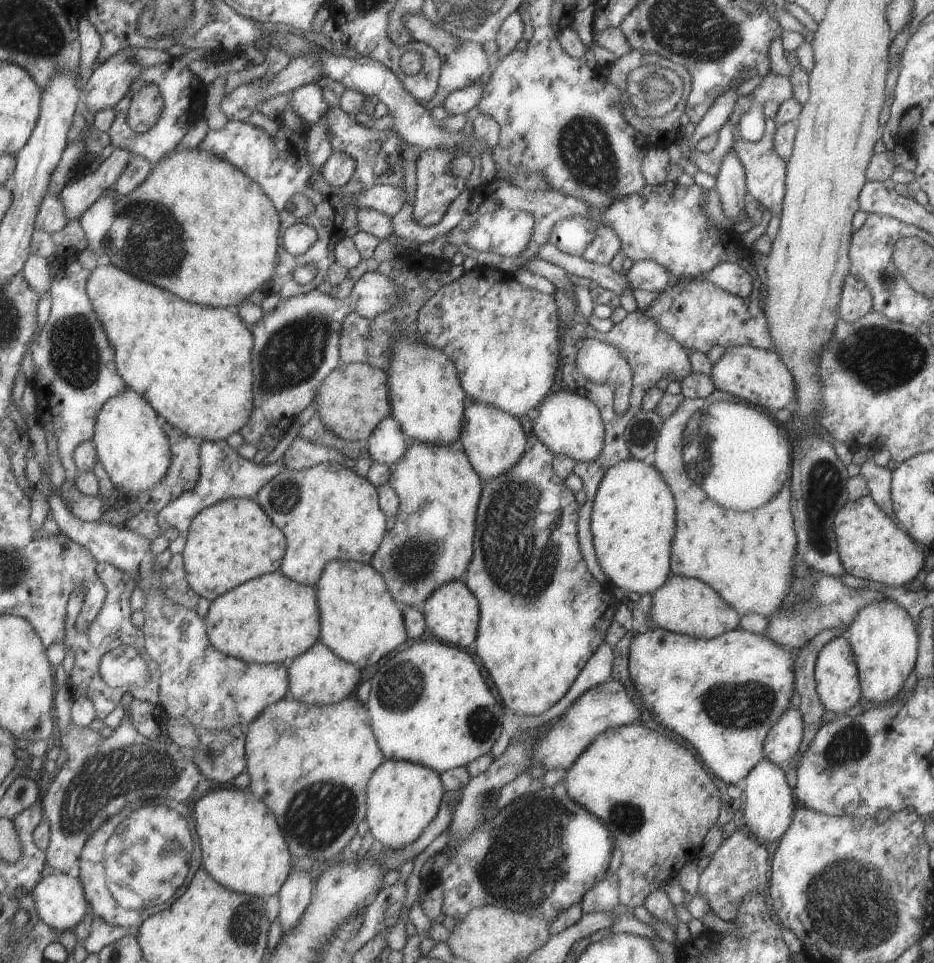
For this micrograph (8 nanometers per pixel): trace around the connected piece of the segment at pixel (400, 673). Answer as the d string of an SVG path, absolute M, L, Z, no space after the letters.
M416 640L401 650L392 658L380 660L382 664L372 678L372 692L368 699L372 728L385 758L420 763L440 774L448 769L466 767L473 760L490 753L500 738L502 717L507 709L496 700L476 660L462 647L435 640Z

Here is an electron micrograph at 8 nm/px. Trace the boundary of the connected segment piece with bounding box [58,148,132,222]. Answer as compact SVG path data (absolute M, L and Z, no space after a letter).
M115 148L110 157L91 175L76 174L58 195L65 208L67 222L79 220L85 210L92 206L104 189L112 187L132 156L130 151Z

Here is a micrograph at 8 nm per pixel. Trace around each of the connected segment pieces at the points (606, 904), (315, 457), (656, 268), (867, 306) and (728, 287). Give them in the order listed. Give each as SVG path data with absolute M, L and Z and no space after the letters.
M608 872L604 880L583 896L581 909L584 913L603 913L612 911L619 904L618 876Z
M298 435L283 454L284 469L300 470L322 463L343 463L342 452L314 444Z
M654 260L634 261L626 275L632 290L639 288L656 293L663 293L670 283L678 280L672 279L669 270Z
M849 274L845 278L839 305L841 318L847 323L856 322L868 314L873 310L873 298L868 285Z
M726 262L703 274L705 279L736 296L746 298L753 289L753 278L745 263Z

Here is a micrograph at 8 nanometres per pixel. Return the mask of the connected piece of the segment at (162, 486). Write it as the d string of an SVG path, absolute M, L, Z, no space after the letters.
M163 421L162 426L171 450L171 459L168 470L155 485L152 485L152 488L140 491L135 498L135 501L140 505L140 508L142 508L141 510L156 514L158 514L167 504L174 502L174 500L183 492L186 492L197 485L201 465L201 458L199 455L201 451L201 438L193 437L182 432L179 428L173 427L168 421Z

